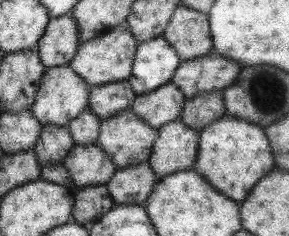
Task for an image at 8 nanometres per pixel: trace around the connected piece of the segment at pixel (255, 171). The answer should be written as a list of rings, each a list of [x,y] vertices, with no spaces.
[[[225,115],[211,124],[204,126],[198,133],[196,160],[193,170],[201,175],[219,194],[227,198],[235,198],[241,202],[253,184],[271,172],[273,158],[269,150],[269,142],[263,130],[239,117]]]

